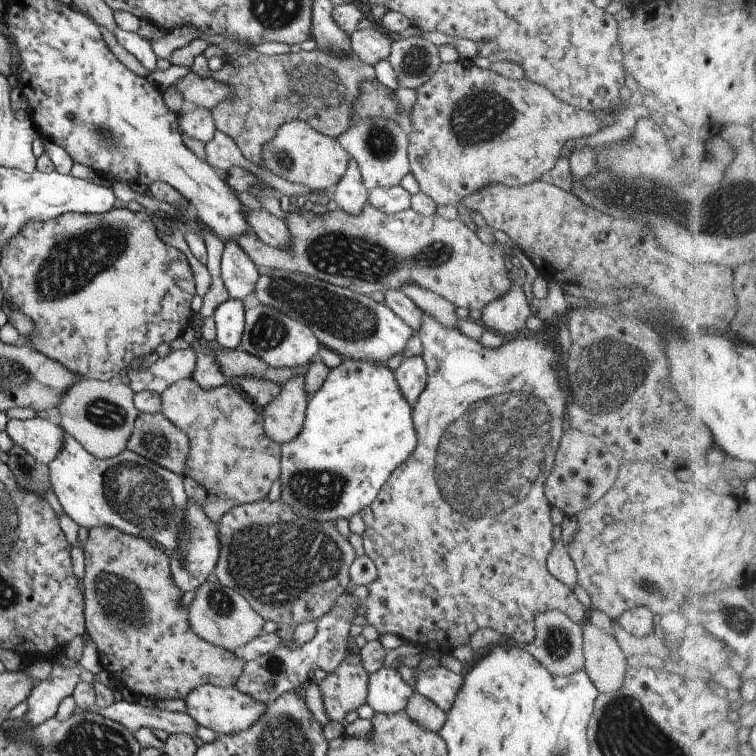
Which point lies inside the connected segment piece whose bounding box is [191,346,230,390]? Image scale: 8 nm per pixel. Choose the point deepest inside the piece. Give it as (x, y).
(206, 374)

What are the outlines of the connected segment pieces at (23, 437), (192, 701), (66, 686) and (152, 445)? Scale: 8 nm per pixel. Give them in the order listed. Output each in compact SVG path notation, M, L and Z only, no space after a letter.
M32 417L24 421L6 422L6 434L12 444L30 454L39 464L48 465L59 452L62 434L59 424L52 418Z
M210 684L194 688L183 701L187 706L187 714L198 726L210 728L218 735L246 731L262 716L269 704L255 700L251 695L242 693L237 687L216 687Z
M63 654L49 662L52 666L49 680L35 681L25 700L26 712L23 718L31 726L55 716L59 702L65 696L71 696L79 680L81 666L78 662L67 659Z
M139 413L126 442L130 450L174 475L181 475L188 457L187 435L163 414Z

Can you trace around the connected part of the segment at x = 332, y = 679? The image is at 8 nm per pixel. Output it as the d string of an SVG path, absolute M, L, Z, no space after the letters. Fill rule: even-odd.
M348 652L338 667L318 684L328 720L342 722L342 717L366 702L368 672L357 652Z

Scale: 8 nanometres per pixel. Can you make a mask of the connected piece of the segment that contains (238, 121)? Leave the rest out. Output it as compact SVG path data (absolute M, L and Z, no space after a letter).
M316 47L311 51L300 49L297 53L278 55L264 55L250 50L238 55L229 63L223 63L219 70L210 73L210 77L227 83L232 88L232 96L229 99L226 98L209 110L216 130L233 139L247 160L262 167L262 146L271 140L275 131L285 122L291 122L293 119L304 121L314 130L334 139L345 132L351 122L350 106L360 89L360 84L375 79L373 67L363 65L354 55L349 54L345 59L340 59Z

